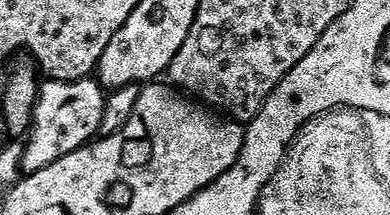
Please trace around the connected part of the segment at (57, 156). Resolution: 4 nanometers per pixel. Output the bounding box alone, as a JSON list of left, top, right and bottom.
[22,77,107,174]

